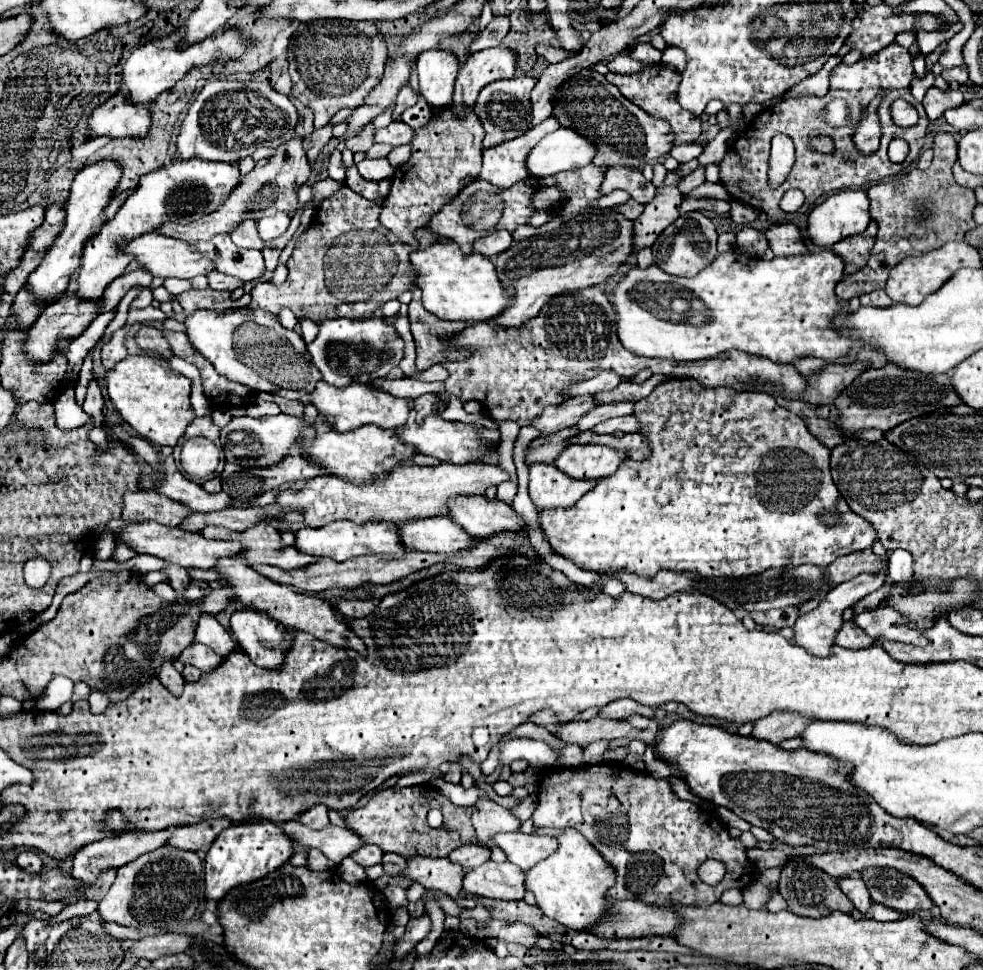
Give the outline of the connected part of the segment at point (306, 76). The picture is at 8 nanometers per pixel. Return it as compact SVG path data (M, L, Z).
M353 22L353 30L339 30L337 32L337 42L335 42L335 34L329 34L329 36L321 34L321 36L311 40L313 44L307 40L307 46L305 46L305 42L303 42L303 48L313 48L313 50L305 50L301 54L299 46L297 46L295 52L291 52L289 74L291 74L291 80L295 84L295 96L299 98L299 102L303 106L309 106L313 110L315 128L327 126L331 116L337 110L357 108L359 104L363 104L363 100L369 96L371 88L375 88L375 84L379 84L379 80L383 78L383 68L385 68L385 60L387 60L387 44L383 38L379 38L379 30L375 28L373 22L369 22L369 38L363 32L365 30L361 30L361 22Z

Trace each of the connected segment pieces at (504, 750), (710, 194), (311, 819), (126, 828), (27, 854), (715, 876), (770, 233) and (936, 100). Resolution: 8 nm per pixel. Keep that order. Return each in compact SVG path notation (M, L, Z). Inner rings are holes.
M503 738L499 748L499 766L507 766L515 760L525 760L531 766L551 766L557 758L557 750L533 738Z
M711 182L701 184L701 186L695 188L693 192L689 192L689 196L695 196L695 198L717 198L717 200L725 200L725 202L731 200L731 196L729 196L729 192L723 188L723 184L711 184Z
M315 804L313 808L309 808L309 810L301 812L301 814L297 816L297 820L299 820L301 824L305 824L305 826L313 828L313 830L321 830L321 828L329 826L327 806L323 806L323 804Z
M109 810L107 816L103 818L103 828L115 836L121 836L121 834L129 834L133 832L131 830L131 822L123 818L123 814L119 810Z
M23 850L23 852L19 852L19 856L17 856L17 866L21 866L23 870L27 870L27 872L39 872L41 870L41 866L43 866L43 862L41 862L41 858L35 854L35 852L31 852L31 850Z
M707 860L705 864L699 866L699 878L705 884L717 884L720 881L720 874L725 873L725 865L717 860Z
M785 222L785 224L773 224L767 228L767 240L769 248L773 250L775 256L791 256L791 254L805 254L807 246L801 238L799 226Z
M931 86L925 94L925 110L927 110L929 120L935 120L945 110L963 104L963 100L965 100L963 92L959 92L959 90L939 90L939 88Z

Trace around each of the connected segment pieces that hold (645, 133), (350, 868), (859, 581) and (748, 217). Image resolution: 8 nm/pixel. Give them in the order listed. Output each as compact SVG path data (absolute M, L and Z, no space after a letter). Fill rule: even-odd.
M593 68L577 72L571 76L571 80L565 80L559 86L553 104L553 116L563 128L571 128L595 142L595 166L625 166L641 170L639 166L657 162L661 156L669 154L673 146L673 134L665 120L649 116L631 104L611 82L607 82L603 74L595 72Z
M345 858L341 864L339 864L339 874L345 882L349 884L363 884L367 882L367 876L365 876L365 868L359 866L355 860L351 858Z
M883 570L879 576L859 574L855 580L849 580L849 582L843 582L843 584L831 588L827 592L827 596L817 604L817 608L813 608L807 614L799 614L799 620L795 620L795 624L793 624L793 632L795 632L793 642L797 646L803 646L813 656L827 656L827 654L831 654L831 646L835 644L835 634L837 634L839 626L843 624L843 618L841 618L843 610L853 606L859 598L875 592L885 582L885 578L887 578L887 570Z
M733 200L731 202L731 212L729 212L731 220L739 226L745 226L745 224L751 224L753 220L757 220L757 210L751 208L751 206L745 206L741 204L739 200Z

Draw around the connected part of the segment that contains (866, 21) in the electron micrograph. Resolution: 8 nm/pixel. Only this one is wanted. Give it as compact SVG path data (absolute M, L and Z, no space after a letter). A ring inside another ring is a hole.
M855 4L857 16L853 20L853 32L845 44L851 50L859 50L861 58L869 58L893 44L899 32L913 32L919 14L895 14L893 10L895 8L889 4Z

